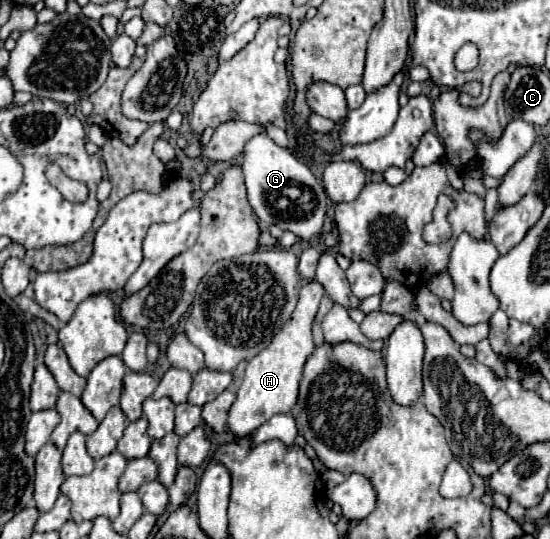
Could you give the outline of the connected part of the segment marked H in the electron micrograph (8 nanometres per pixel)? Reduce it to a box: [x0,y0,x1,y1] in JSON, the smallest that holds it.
[227,281,325,437]

